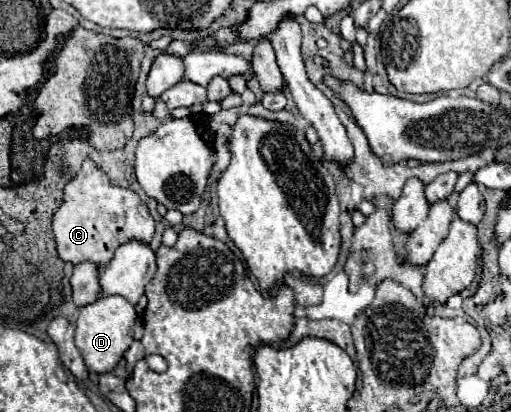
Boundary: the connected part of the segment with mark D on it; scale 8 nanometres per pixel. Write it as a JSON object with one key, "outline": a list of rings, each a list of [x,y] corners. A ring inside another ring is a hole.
{"outline":[[[104,295],[96,303],[90,303],[80,309],[78,321],[76,321],[76,347],[80,355],[84,357],[84,363],[90,371],[102,375],[110,373],[118,361],[124,357],[126,349],[132,345],[132,329],[138,315],[134,305],[130,305],[120,295]]]}

